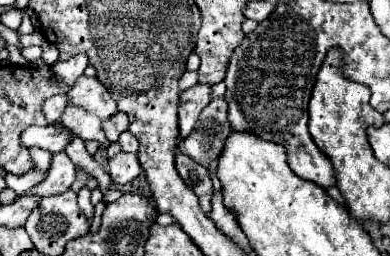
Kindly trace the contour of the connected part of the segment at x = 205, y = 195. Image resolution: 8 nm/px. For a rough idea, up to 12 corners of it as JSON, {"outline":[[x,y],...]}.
{"outline":[[181,152],[175,156],[179,176],[211,210],[209,172]]}

